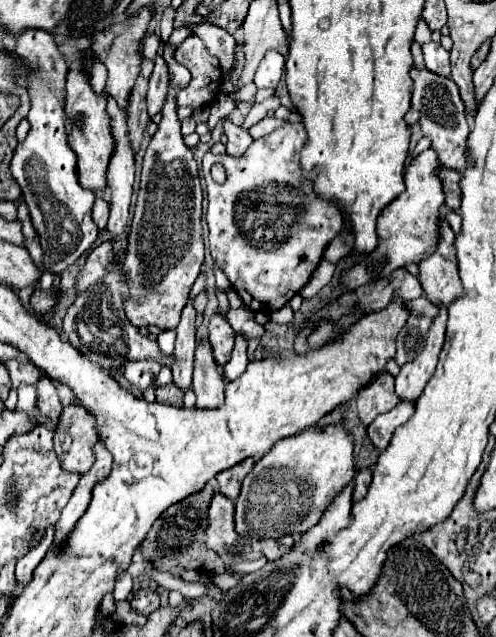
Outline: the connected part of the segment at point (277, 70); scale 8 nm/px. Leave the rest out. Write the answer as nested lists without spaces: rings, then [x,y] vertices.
[[[271,50],[265,54],[265,58],[261,60],[257,72],[255,72],[255,78],[253,78],[253,84],[257,88],[271,88],[275,90],[281,76],[283,76],[283,68],[285,68],[285,56]]]

